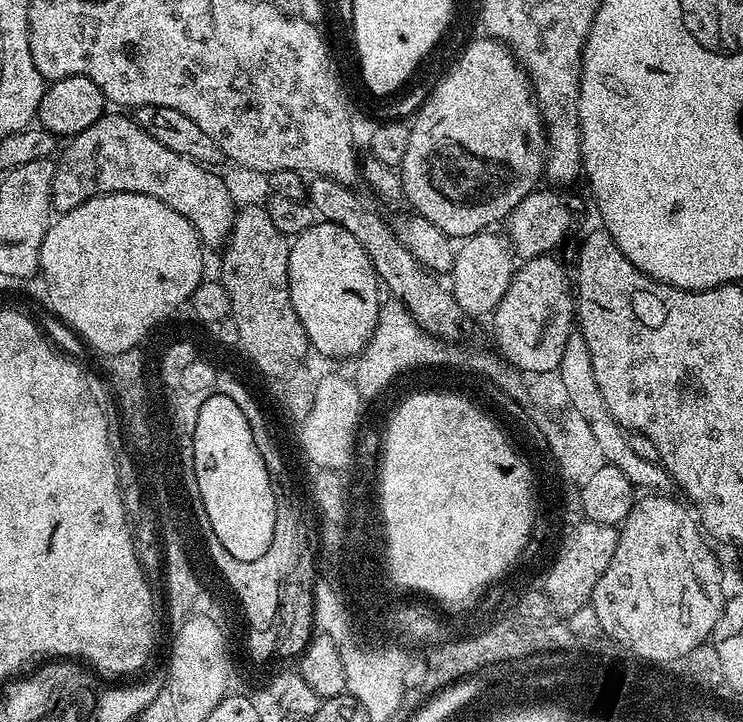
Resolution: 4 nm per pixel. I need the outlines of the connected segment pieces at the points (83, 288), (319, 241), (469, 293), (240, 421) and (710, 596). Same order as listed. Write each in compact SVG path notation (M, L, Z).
M111 192L105 196L92 196L91 199L82 202L82 206L74 206L74 210L59 213L53 219L46 230L46 238L42 238L39 271L42 273L46 289L46 299L48 298L49 302L52 303L53 310L90 347L95 348L95 351L101 354L105 349L108 349L109 352L115 352L122 348L128 348L128 345L132 344L144 332L144 329L148 328L148 325L159 320L165 312L169 312L169 309L179 304L187 305L191 301L194 290L206 276L203 251L205 252L205 249L200 243L200 235L196 233L194 226L190 226L190 222L186 222L186 218L182 218L182 214L178 214L178 210L170 210L170 206L166 206L166 202L162 202L158 198L150 198L146 194Z
M317 222L295 236L288 250L288 289L292 309L302 322L313 353L321 352L322 355L333 356L336 360L342 359L343 356L359 356L376 328L382 303L382 288L366 250L349 230L344 230L338 224Z
M485 230L461 239L456 248L450 273L450 289L461 310L467 310L471 316L491 317L512 281L514 253L507 239L503 235L495 236L494 233L495 231Z
M228 400L209 401L208 408L200 411L200 437L195 441L196 474L198 492L201 494L202 504L206 508L206 515L210 526L222 542L226 550L231 550L238 558L253 559L256 552L264 552L268 544L264 536L272 536L272 496L264 496L264 464L256 464L256 448L248 448L248 427L242 411Z
M644 494L633 504L630 514L619 525L620 537L614 558L610 558L606 574L598 578L590 601L594 614L600 612L598 620L604 620L601 633L610 632L631 644L640 655L656 660L668 660L692 648L712 627L716 616L722 614L726 603L720 564L708 549L709 541L702 535L697 517L683 503L680 505L670 497L668 494Z

